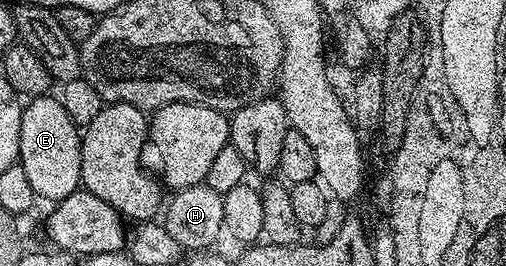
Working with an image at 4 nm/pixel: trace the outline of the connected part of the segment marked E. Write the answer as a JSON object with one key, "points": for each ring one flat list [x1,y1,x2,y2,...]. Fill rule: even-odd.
{"points":[[58,97,32,98,23,106,17,162,25,168,33,183,33,192,40,199,48,198,51,204,62,202,80,189,81,130,69,120,69,112,61,108]]}

